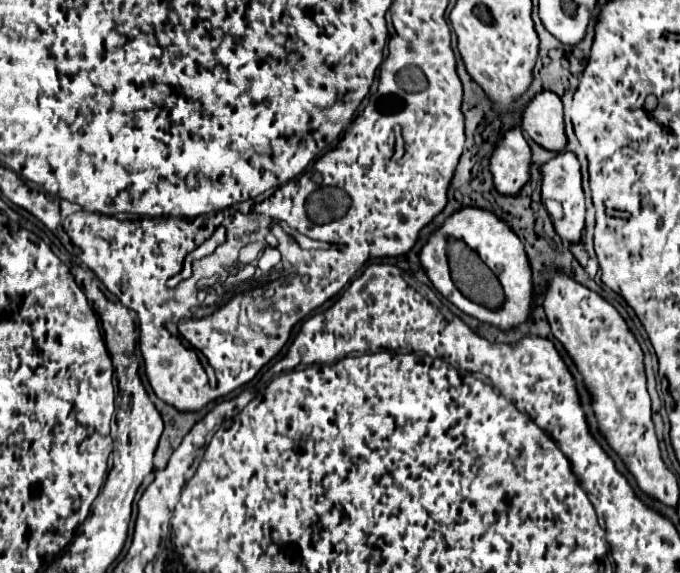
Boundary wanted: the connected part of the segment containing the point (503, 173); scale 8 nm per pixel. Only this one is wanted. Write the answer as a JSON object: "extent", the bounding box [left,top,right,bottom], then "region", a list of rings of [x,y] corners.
{"extent":[490,126,530,194],"region":[[[518,126],[506,130],[490,156],[490,172],[494,186],[502,194],[518,194],[528,182],[530,146]]]}

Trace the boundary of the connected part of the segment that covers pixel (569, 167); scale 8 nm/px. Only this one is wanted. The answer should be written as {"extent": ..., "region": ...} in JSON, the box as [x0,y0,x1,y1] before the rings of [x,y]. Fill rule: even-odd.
{"extent":[540,150,586,242],"region":[[[562,150],[552,160],[540,166],[540,174],[542,174],[542,200],[552,198],[562,204],[564,214],[562,218],[554,220],[556,232],[566,242],[578,242],[584,228],[584,214],[586,214],[586,200],[584,200],[584,190],[582,190],[582,172],[580,172],[578,156],[574,152]]]}

